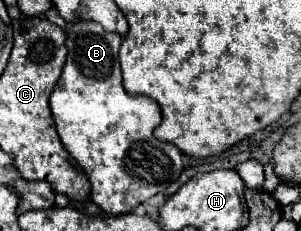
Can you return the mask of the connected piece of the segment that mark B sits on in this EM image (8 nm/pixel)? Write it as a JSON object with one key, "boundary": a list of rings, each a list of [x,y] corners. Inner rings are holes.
{"boundary":[[[96,21],[74,23],[66,33],[68,57],[64,71],[50,95],[50,111],[62,145],[86,173],[92,185],[92,201],[110,215],[130,213],[132,207],[140,205],[156,193],[166,191],[166,187],[182,173],[182,153],[174,145],[162,143],[152,135],[162,121],[158,103],[146,95],[132,97],[122,87],[122,75],[118,67],[120,43],[122,37],[118,33],[106,33]]]}

